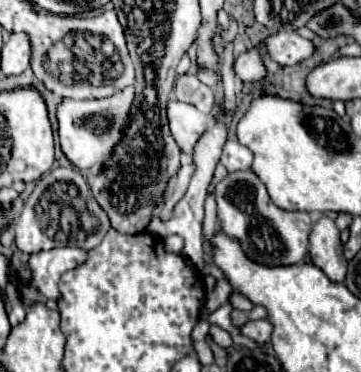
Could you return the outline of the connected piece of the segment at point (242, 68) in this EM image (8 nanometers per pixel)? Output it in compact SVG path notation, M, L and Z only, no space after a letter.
M247 51L235 59L235 73L243 83L257 83L265 79L265 65L259 51Z

